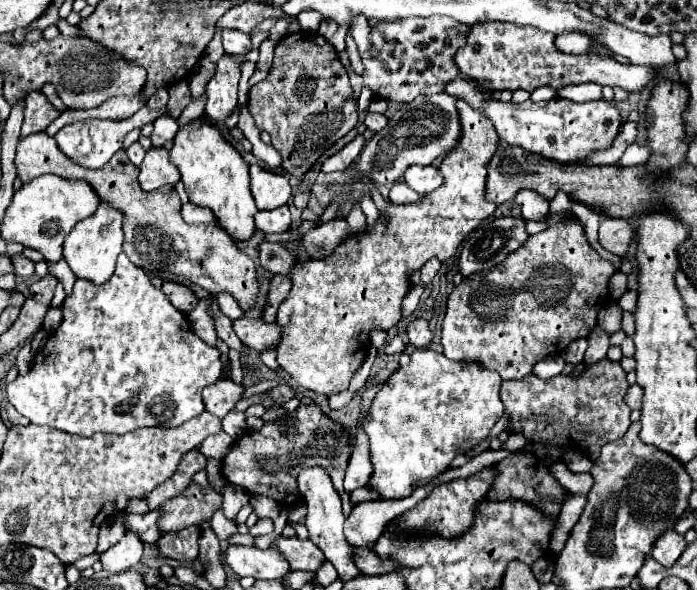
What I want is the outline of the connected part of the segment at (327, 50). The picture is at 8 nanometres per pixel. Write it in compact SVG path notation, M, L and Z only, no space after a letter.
M313 31L289 33L277 43L271 71L265 81L251 87L247 109L255 125L271 135L271 145L281 155L281 169L297 179L359 121L345 67L333 45Z

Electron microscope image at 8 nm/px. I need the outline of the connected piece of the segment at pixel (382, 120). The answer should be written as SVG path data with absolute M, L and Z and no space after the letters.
M367 113L365 115L365 119L363 119L363 123L373 131L373 133L377 133L377 131L381 131L385 125L387 125L387 117L385 115L377 115L377 113Z

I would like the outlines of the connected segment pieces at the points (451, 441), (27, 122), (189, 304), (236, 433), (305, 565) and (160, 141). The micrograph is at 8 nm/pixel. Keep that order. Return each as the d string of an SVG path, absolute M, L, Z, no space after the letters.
M417 349L411 355L409 365L399 367L399 371L387 379L363 423L363 429L371 441L371 463L375 469L369 485L375 487L383 499L403 499L411 495L417 479L433 477L449 469L453 455L463 455L465 451L473 449L489 435L491 427L503 415L505 407L499 399L501 381L503 379L499 373L485 369L479 363L451 361L443 353Z
M33 91L25 97L23 113L25 113L25 119L23 119L23 127L21 127L21 139L31 133L45 131L49 127L49 123L59 117L59 111L45 99L45 95L41 91Z
M151 279L151 281L157 289L161 289L171 299L171 303L179 311L193 311L197 307L199 299L185 285L179 285L175 281L163 281L163 279Z
M245 411L229 412L222 420L223 430L234 440L246 431L247 425L244 424Z
M279 537L275 541L281 549L281 553L289 559L289 565L293 571L309 571L309 573L317 573L317 569L323 565L325 557L321 553L321 549L317 545L313 545L313 541L301 541L297 537L285 539Z
M169 115L159 117L157 121L153 121L153 125L155 125L155 129L153 129L153 133L151 133L151 143L153 143L153 145L165 145L165 143L171 141L171 139L177 135L177 131L179 131L177 121L175 121L173 117L169 117Z

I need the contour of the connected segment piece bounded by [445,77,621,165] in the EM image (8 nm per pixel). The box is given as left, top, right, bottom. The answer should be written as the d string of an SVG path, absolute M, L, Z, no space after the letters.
M457 77L453 79L447 89L449 95L465 99L471 107L483 111L495 125L499 137L509 145L519 145L529 153L541 155L551 161L559 161L565 165L573 165L585 161L593 151L607 149L611 141L615 141L615 133L619 133L621 113L619 109L605 101L589 101L589 103L571 103L567 99L549 99L541 103L525 101L525 103L501 103L499 99L485 99L485 95L477 89L477 83L471 79Z

